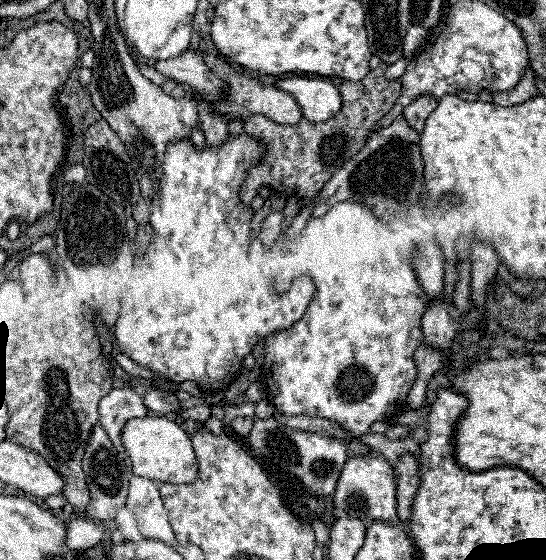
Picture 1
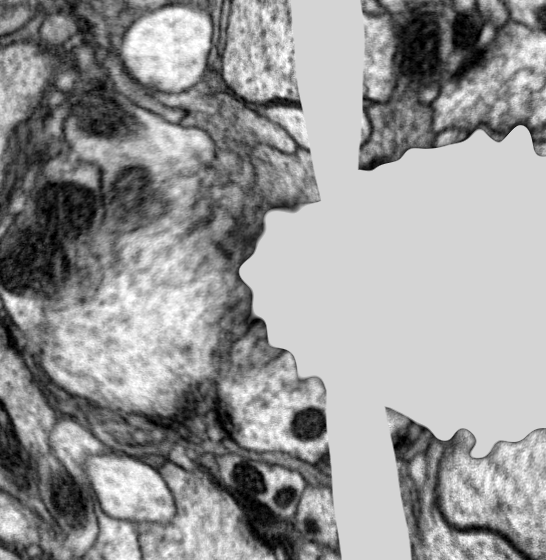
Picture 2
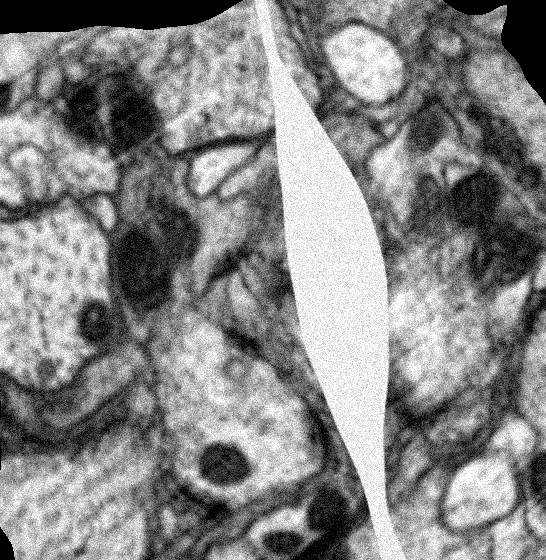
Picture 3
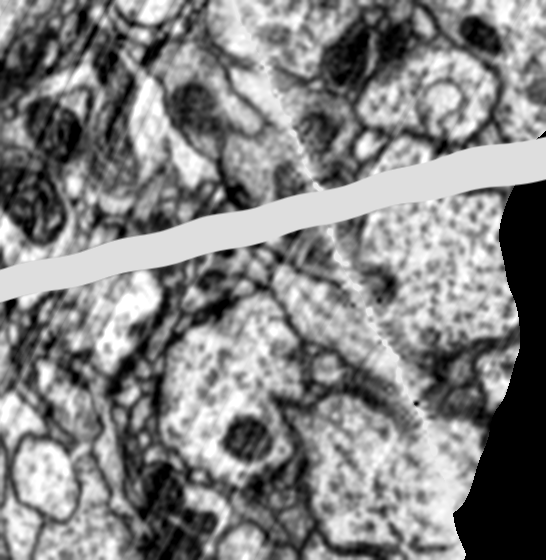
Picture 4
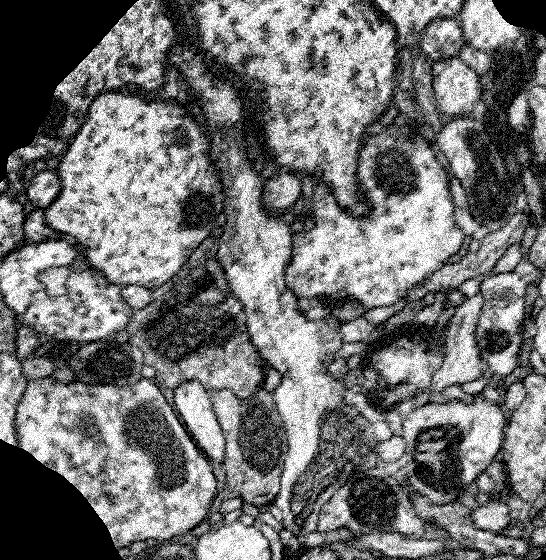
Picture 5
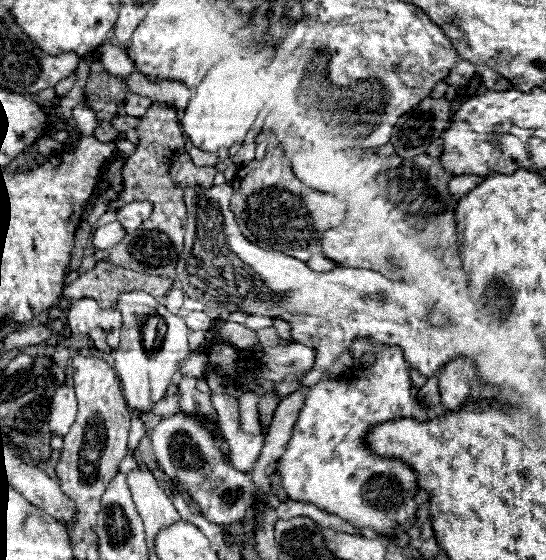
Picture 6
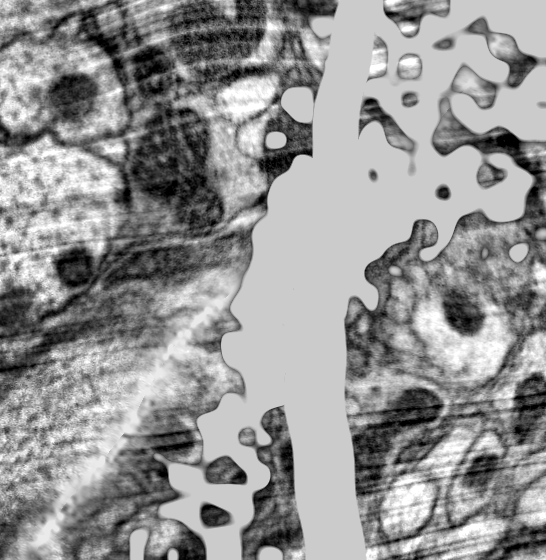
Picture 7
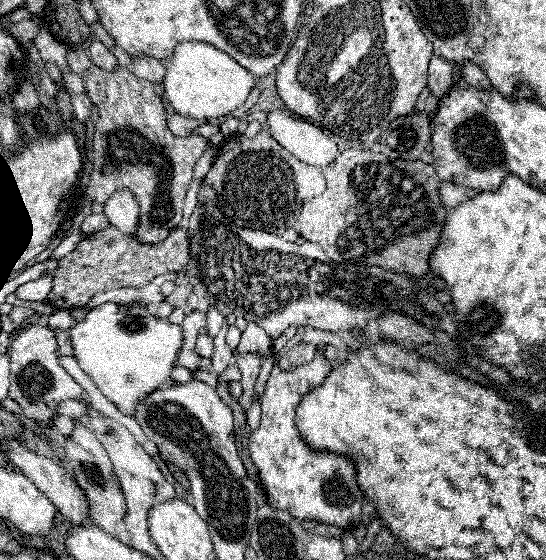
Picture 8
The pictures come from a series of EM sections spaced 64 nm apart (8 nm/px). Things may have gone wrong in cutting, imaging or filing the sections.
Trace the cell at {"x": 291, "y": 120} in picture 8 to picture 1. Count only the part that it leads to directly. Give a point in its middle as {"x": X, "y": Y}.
{"x": 320, "y": 99}

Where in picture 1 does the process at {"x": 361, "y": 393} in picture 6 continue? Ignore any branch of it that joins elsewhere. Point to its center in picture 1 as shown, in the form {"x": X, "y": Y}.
{"x": 347, "y": 360}

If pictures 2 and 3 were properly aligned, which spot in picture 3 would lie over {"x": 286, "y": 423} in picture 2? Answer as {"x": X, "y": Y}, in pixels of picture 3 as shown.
{"x": 249, "y": 456}

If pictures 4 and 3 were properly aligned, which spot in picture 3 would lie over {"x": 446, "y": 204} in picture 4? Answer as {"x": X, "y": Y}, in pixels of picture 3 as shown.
{"x": 33, "y": 233}

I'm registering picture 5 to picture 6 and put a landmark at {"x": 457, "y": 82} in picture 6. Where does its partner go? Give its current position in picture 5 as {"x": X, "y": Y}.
{"x": 56, "y": 361}

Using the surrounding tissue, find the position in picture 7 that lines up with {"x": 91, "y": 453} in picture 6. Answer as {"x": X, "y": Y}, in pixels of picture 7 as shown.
{"x": 528, "y": 413}

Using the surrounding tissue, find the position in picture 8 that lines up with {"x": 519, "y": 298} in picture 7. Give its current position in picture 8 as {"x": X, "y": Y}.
{"x": 65, "y": 303}

